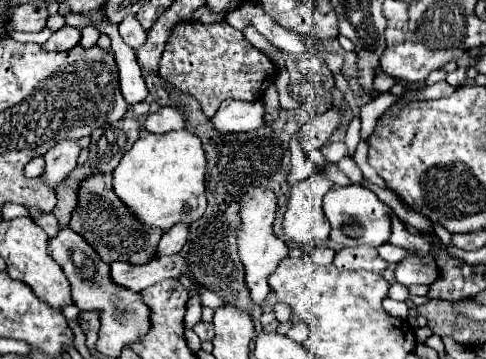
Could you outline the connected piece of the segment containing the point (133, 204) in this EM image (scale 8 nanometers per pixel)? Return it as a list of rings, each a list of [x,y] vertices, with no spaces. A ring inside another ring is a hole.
[[[187,130],[169,132],[169,134],[145,134],[141,136],[133,148],[125,154],[119,166],[113,172],[113,190],[123,200],[123,204],[145,224],[145,226],[159,226],[167,232],[177,222],[191,224],[203,216],[207,208],[205,198],[205,172],[207,160],[205,150],[201,148],[201,140]]]

